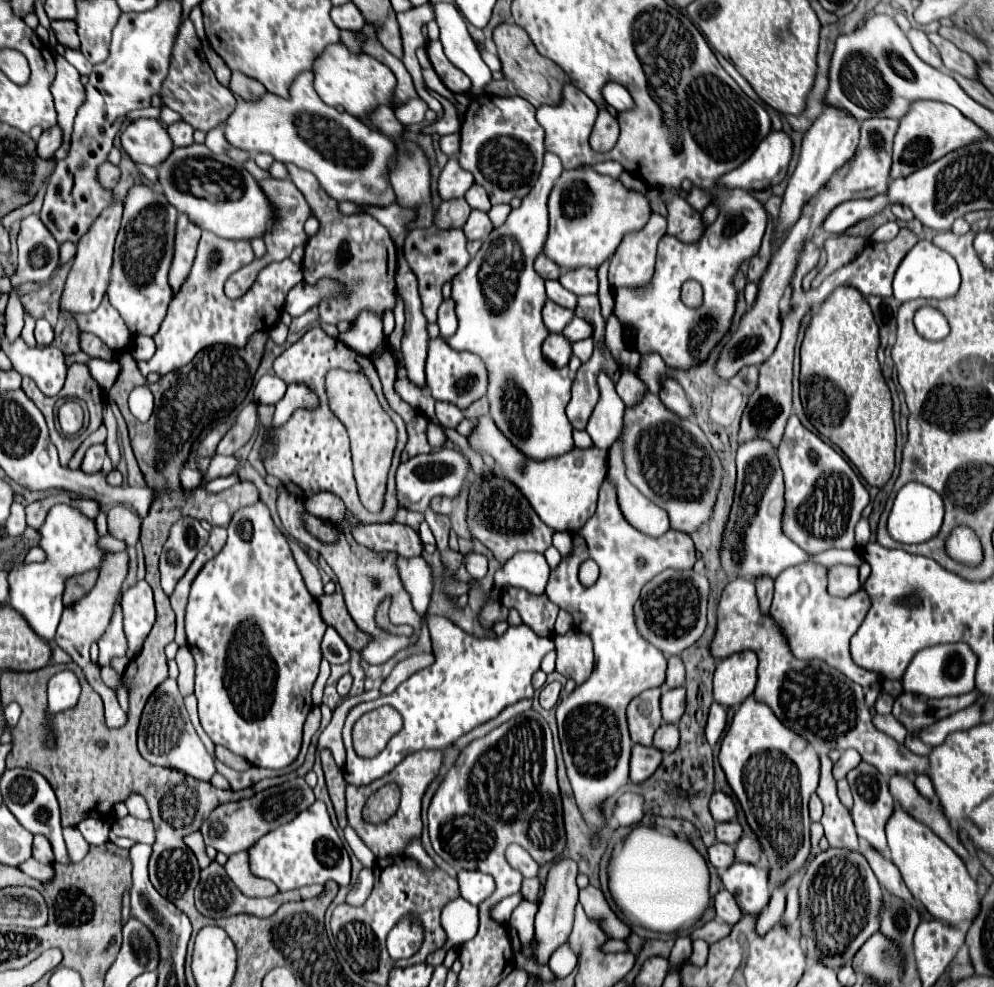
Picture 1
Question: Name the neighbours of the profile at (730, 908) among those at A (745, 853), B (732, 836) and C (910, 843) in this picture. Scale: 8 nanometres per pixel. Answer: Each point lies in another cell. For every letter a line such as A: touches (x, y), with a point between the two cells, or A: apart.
A: apart
B: apart
C: apart

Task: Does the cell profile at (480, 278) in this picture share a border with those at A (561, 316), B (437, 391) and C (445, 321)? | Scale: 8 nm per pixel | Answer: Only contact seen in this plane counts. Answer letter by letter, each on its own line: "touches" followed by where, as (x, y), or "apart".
A: touches (542, 319)
B: touches (478, 356)
C: touches (456, 317)

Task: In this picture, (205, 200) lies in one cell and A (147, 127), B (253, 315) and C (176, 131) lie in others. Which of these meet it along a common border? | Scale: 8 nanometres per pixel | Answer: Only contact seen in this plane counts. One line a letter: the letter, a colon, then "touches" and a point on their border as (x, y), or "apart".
A: touches (165, 158)
B: touches (224, 237)
C: touches (185, 145)

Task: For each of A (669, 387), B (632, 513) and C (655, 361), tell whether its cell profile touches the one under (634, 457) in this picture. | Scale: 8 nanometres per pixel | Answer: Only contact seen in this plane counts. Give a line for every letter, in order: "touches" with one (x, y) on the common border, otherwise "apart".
A: touches (670, 409)
B: touches (639, 489)
C: touches (651, 391)

